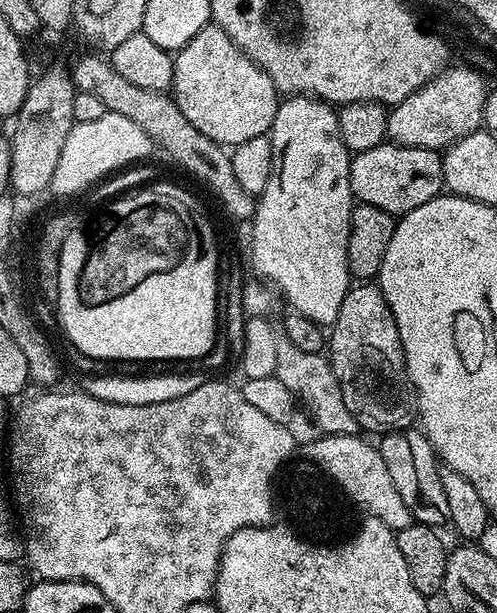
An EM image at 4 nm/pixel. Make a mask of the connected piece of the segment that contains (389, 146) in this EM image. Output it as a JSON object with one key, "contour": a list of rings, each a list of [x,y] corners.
{"contour":[[[384,141],[380,146],[358,150],[352,155],[349,163],[351,172],[351,188],[353,197],[358,203],[366,202],[375,208],[383,208],[383,212],[400,216],[419,208],[419,204],[427,204],[427,200],[437,197],[442,193],[445,181],[443,180],[442,155],[435,150],[427,148],[411,148],[399,146],[395,142]]]}

